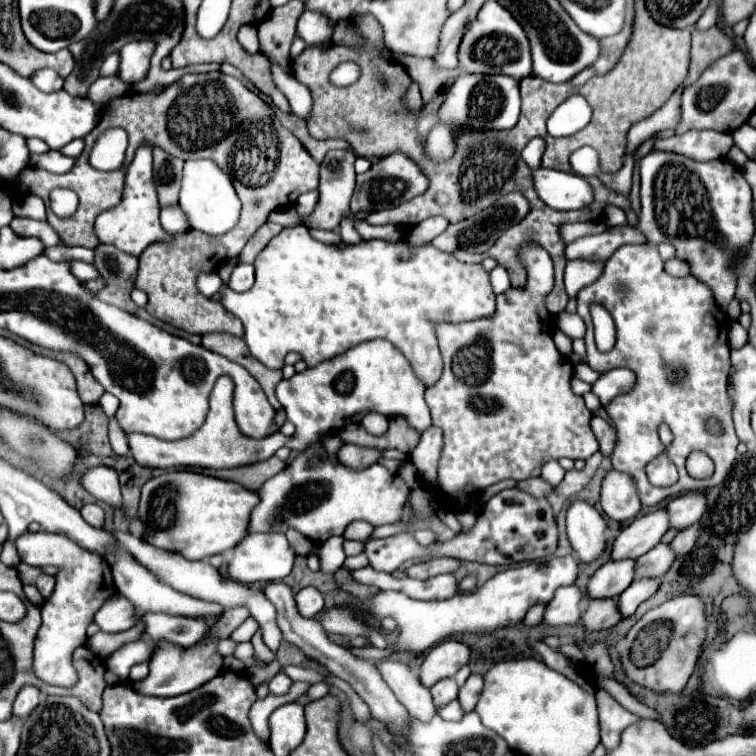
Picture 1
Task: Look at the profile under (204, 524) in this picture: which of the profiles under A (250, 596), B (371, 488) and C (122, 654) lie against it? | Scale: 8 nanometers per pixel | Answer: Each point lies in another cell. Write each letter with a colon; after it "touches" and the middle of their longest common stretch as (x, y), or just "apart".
A: touches (174, 551)
B: touches (252, 510)
C: apart

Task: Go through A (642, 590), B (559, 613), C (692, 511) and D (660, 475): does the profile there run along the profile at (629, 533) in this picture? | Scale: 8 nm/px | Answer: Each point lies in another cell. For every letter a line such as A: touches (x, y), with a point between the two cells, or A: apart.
A: apart
B: apart
C: touches (668, 517)
D: apart

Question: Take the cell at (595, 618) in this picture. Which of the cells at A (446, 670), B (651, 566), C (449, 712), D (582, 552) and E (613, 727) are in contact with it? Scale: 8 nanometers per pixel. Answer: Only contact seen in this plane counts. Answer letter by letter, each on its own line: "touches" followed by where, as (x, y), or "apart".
A: apart
B: apart
C: apart
D: apart
E: apart

